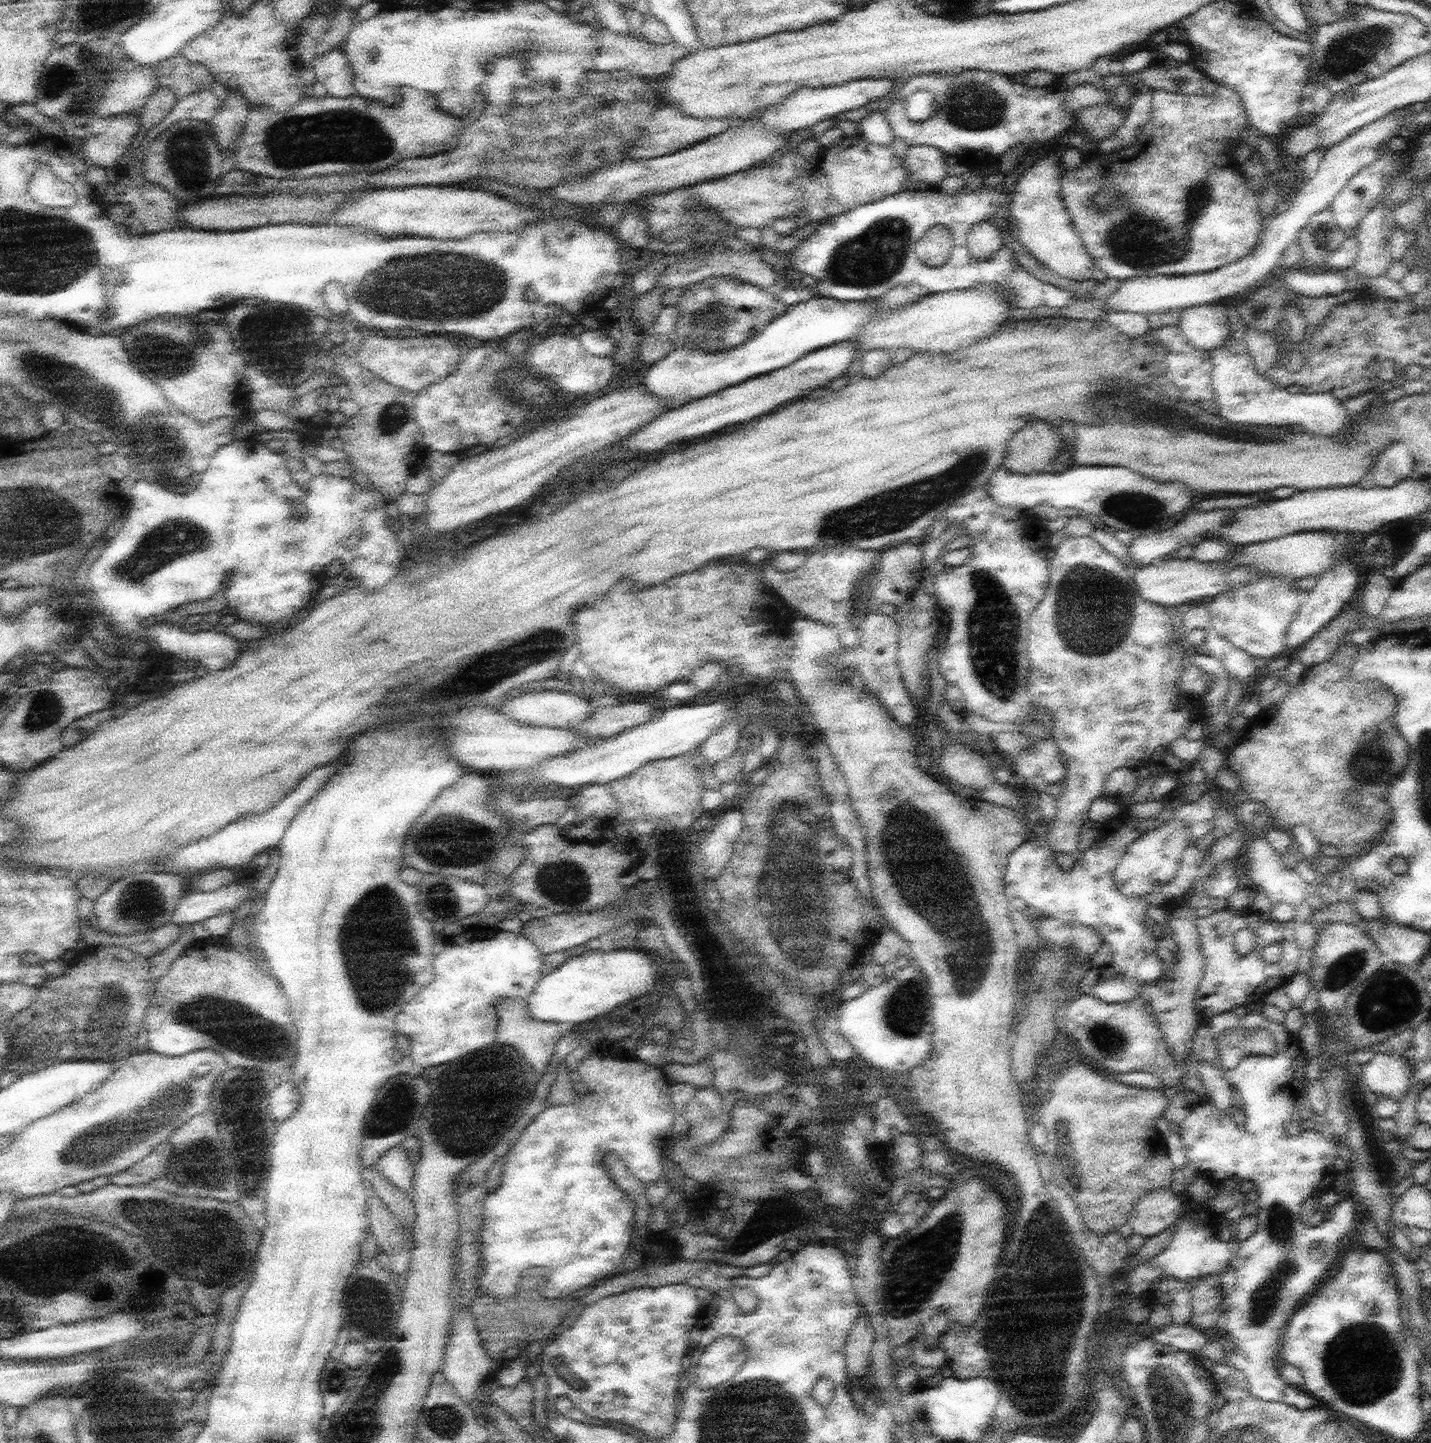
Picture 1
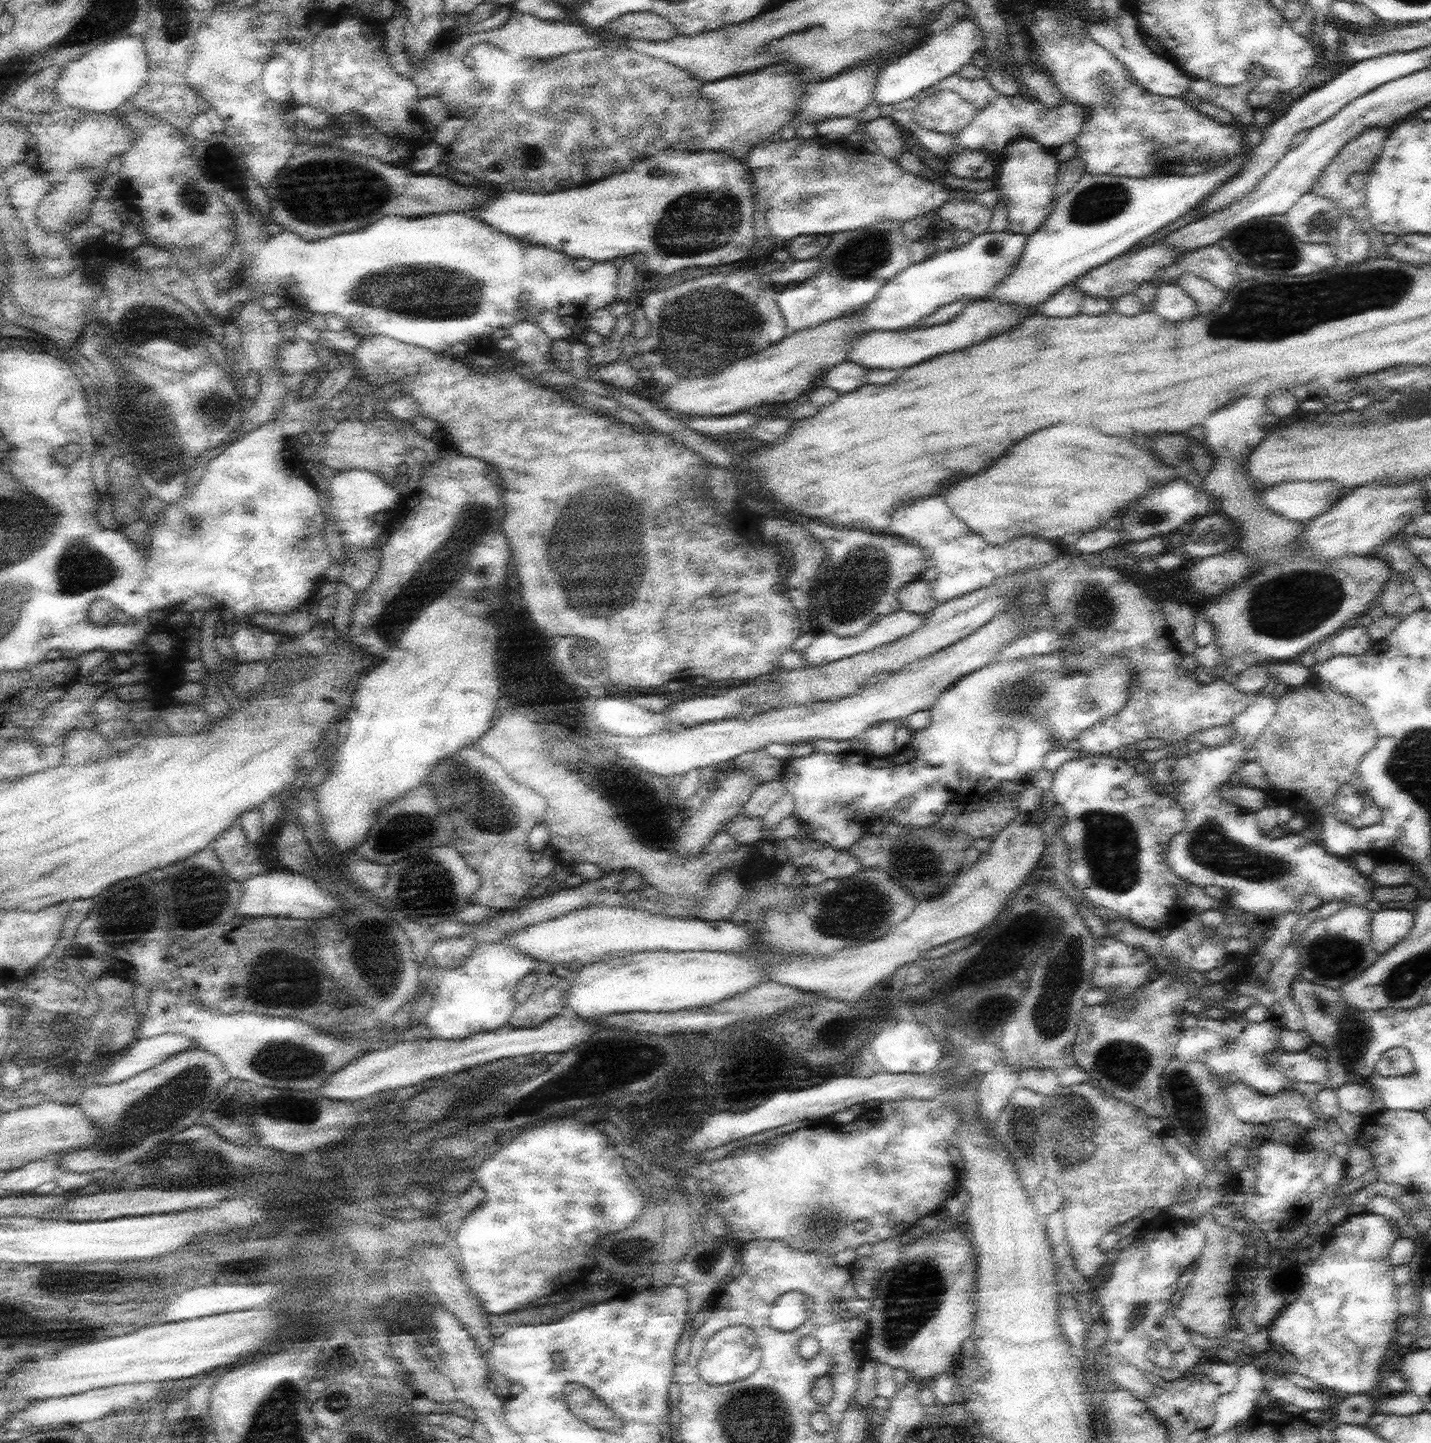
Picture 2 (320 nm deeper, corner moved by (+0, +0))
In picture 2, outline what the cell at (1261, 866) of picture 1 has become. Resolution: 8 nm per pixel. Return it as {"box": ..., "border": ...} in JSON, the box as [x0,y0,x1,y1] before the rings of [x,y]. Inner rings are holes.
{"box":[1372,909,1415,954],"border":[[[1380,909],[1373,913],[1372,941],[1378,954],[1388,952],[1398,944],[1415,923],[1415,911],[1408,909]]]}

